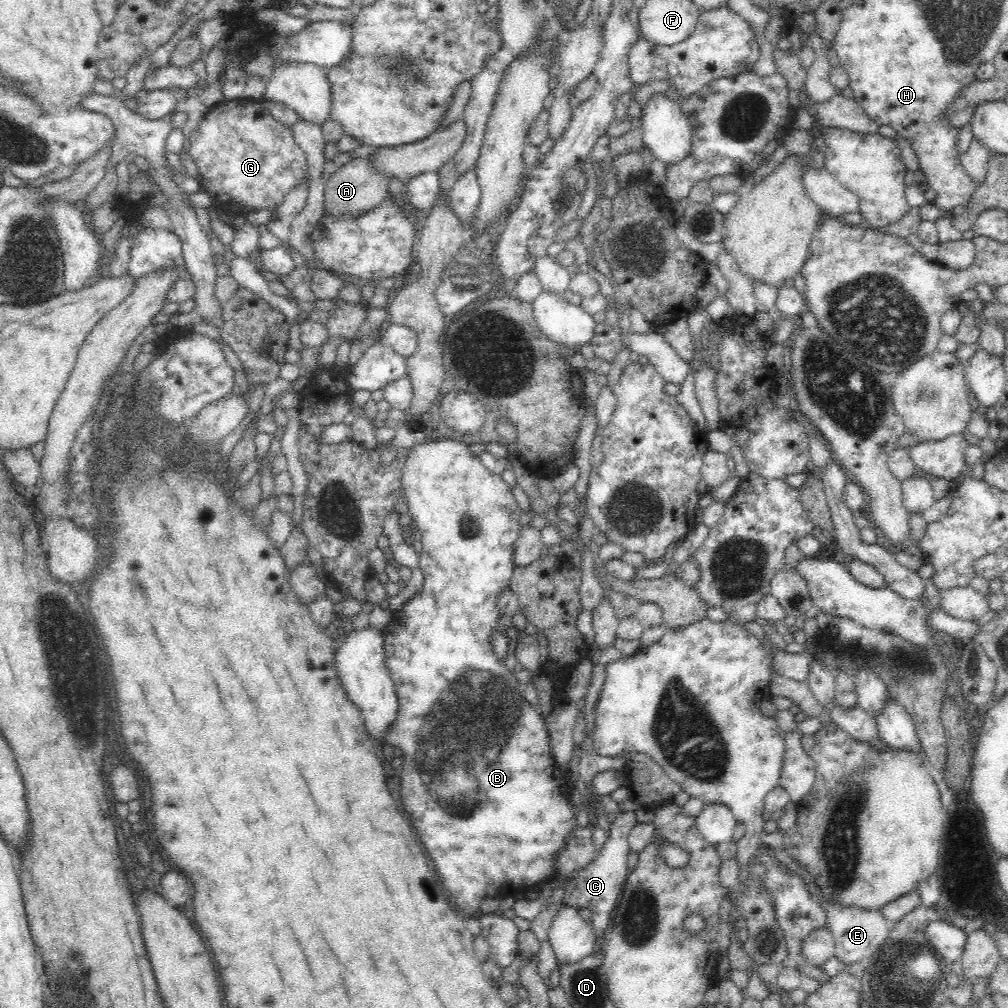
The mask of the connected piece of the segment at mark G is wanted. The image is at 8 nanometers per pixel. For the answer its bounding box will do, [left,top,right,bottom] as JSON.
[186,97,308,214]

